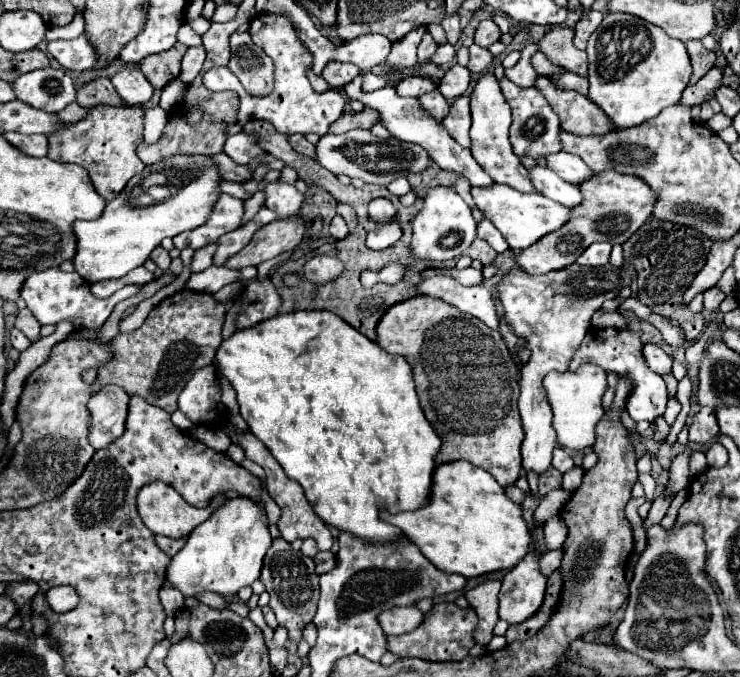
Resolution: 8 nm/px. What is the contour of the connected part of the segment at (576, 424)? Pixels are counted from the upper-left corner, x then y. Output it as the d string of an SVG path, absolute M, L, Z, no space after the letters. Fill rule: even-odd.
M583 364L575 372L549 372L543 380L549 406L553 410L553 428L557 442L569 450L583 452L595 444L595 424L603 416L603 392L607 390L605 370L595 364Z

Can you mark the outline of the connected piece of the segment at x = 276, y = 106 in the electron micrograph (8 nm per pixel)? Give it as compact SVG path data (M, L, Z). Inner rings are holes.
M257 14L251 20L251 38L253 42L269 54L269 58L275 64L275 90L267 94L265 98L253 98L251 94L245 92L245 88L239 84L237 76L229 68L211 68L209 72L203 74L203 82L209 90L235 90L241 100L239 108L239 124L245 124L247 120L267 120L271 122L279 132L283 134L309 134L315 132L319 136L327 134L329 126L339 118L339 114L345 108L345 96L343 92L323 92L317 94L307 76L305 70L311 64L311 54L299 46L295 28L287 18L281 14Z

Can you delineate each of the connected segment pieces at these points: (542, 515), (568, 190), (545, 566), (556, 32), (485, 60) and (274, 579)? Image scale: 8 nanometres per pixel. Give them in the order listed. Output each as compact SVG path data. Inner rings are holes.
M557 488L557 490L551 490L539 504L539 508L535 510L535 518L539 522L545 522L549 516L555 516L559 514L559 510L567 504L567 500L571 498L571 492L565 492L563 488Z
M535 166L529 170L533 186L537 188L539 194L567 206L567 208L575 208L583 202L583 196L579 192L577 186L565 182L563 178L559 178L553 170L545 168L545 166Z
M559 549L549 551L549 553L546 553L541 557L539 566L544 576L549 577L560 567L562 555L563 551L562 549Z
M555 26L539 40L537 46L555 66L561 66L563 70L575 72L579 76L587 76L587 54L575 48L573 38L575 28Z
M473 44L473 46L469 48L469 52L471 52L471 58L469 58L469 64L467 64L469 72L481 74L481 72L485 72L485 70L491 66L493 56L491 56L491 52L489 52L487 48L481 48L481 46L475 46L475 44Z
M283 538L273 540L273 546L269 548L269 554L265 556L265 564L261 570L261 582L265 584L279 626L287 628L289 640L299 644L303 640L303 628L313 620L317 612L317 600L319 600L319 576L315 572L315 564L311 558L303 556L301 552L295 552L289 542Z

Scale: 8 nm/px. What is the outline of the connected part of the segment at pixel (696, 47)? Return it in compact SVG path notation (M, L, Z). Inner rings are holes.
M689 40L685 46L687 46L689 58L691 58L691 66L693 66L689 86L693 86L699 82L699 78L703 78L715 66L715 54L711 50L707 50L699 40Z

